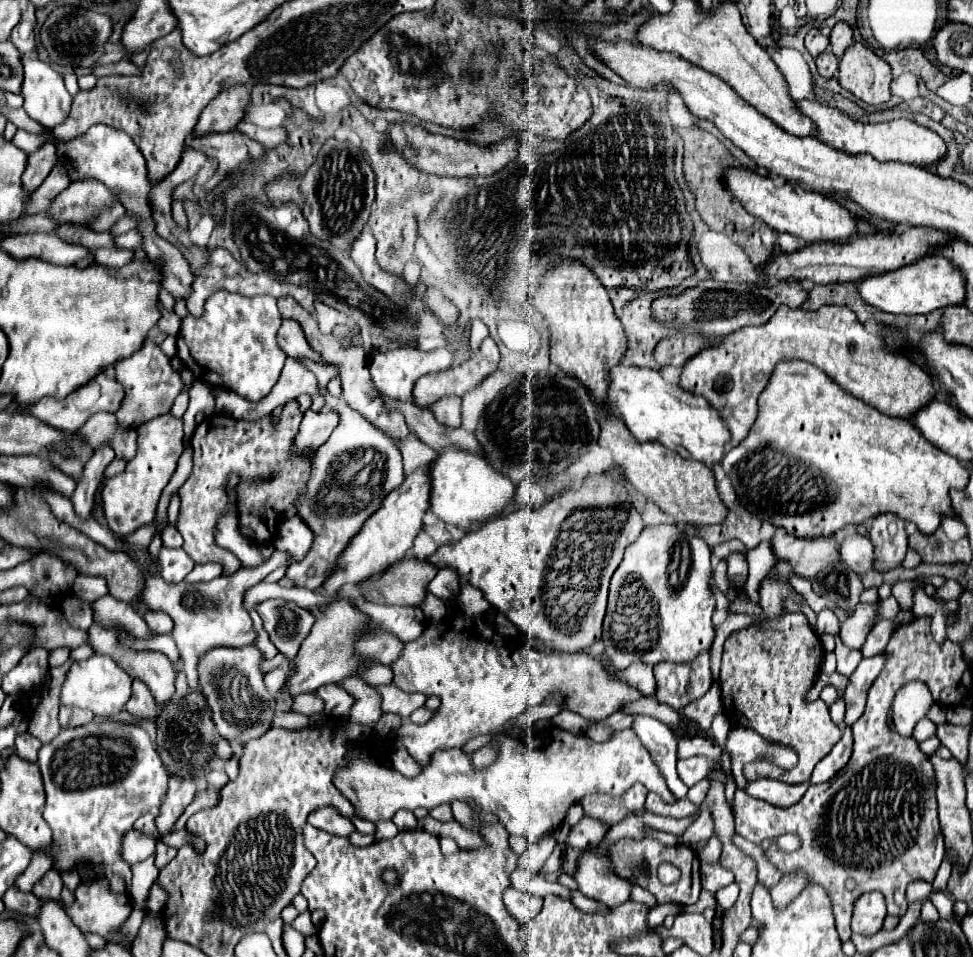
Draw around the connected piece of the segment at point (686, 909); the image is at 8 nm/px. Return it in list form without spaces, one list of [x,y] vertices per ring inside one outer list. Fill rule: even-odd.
[[[702,890],[699,900],[697,903],[695,903],[692,906],[683,906],[681,908],[682,913],[703,913],[704,909],[712,908],[715,909],[715,906],[717,905],[716,898],[709,894],[709,892]]]

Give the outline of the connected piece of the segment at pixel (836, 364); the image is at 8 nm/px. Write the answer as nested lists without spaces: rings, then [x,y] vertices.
[[[783,306],[767,324],[737,330],[725,336],[719,346],[693,356],[685,364],[679,384],[685,390],[699,392],[715,410],[719,410],[731,430],[731,446],[747,438],[747,432],[759,412],[759,392],[763,392],[775,364],[781,360],[811,362],[841,384],[843,390],[859,396],[865,404],[873,404],[873,408],[879,408],[879,412],[887,416],[899,416],[911,422],[915,412],[925,408],[925,404],[937,396],[937,390],[931,376],[927,376],[903,354],[895,354],[885,344],[879,328],[881,326],[875,324],[867,332],[857,316],[843,306],[823,306],[817,312],[801,308],[791,310]]]

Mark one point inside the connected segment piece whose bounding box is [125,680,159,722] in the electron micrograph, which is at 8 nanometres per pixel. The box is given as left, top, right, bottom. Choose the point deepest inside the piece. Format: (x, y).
(142, 706)

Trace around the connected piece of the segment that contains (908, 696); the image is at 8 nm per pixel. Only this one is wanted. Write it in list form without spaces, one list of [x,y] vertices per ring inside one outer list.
[[[907,682],[893,698],[889,718],[895,732],[901,736],[911,736],[915,724],[927,716],[929,706],[933,704],[931,692],[923,682]]]

